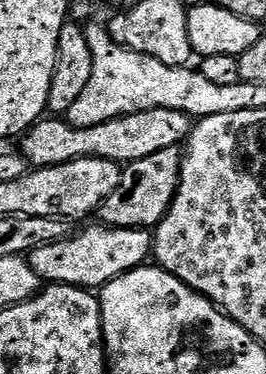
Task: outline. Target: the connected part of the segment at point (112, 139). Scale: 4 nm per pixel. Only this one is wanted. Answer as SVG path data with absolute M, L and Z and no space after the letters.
M146 109L116 119L102 121L93 127L73 127L60 117L44 117L28 128L19 140L19 154L28 160L33 168L57 167L75 159L106 159L121 165L142 161L150 153L187 144L194 126L193 116L178 109Z

